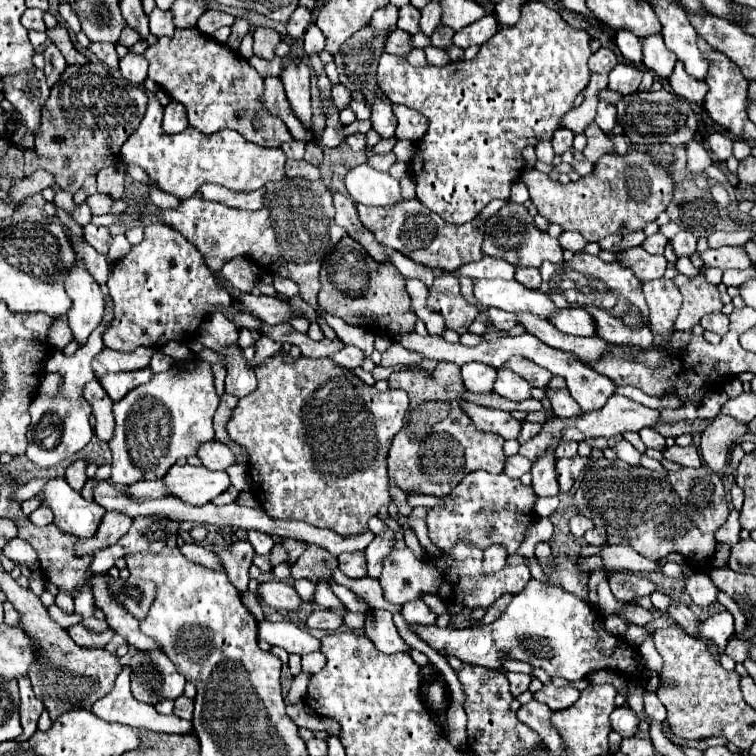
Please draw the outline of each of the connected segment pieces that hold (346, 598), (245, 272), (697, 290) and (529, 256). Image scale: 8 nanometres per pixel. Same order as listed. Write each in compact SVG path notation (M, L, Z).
M327 580L329 582L329 586L333 588L333 594L349 608L349 610L361 610L361 612L367 612L367 606L349 590L349 588L345 588L343 590L343 586L339 586L339 584L335 584L333 580Z
M233 258L231 262L227 262L221 268L221 276L229 280L237 290L243 290L243 292L251 292L259 280L251 268L251 262L245 258Z
M677 274L673 280L679 286L679 292L683 294L683 304L675 322L675 330L691 330L699 324L699 320L705 314L721 312L721 296L717 286L709 284L703 274L699 274L695 280L689 280L683 274Z
M507 202L495 216L491 216L485 222L483 252L495 258L503 258L513 266L539 266L543 260L551 260L551 262L563 260L563 250L559 246L559 240L551 238L547 232L541 232L533 224L533 218L529 216L527 208L515 202Z

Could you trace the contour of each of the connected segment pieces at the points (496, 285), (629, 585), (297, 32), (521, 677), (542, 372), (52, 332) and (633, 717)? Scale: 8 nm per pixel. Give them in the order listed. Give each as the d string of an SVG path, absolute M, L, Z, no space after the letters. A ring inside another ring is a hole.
M473 280L473 298L485 308L495 306L507 312L531 312L541 318L547 318L557 310L547 294L529 290L517 280Z
M621 570L609 576L609 584L611 584L613 596L621 602L635 602L643 596L649 596L655 590L655 584L651 580L629 572L621 572Z
M299 6L287 22L287 38L291 38L291 40L301 38L309 24L311 24L311 12L307 8Z
M505 672L505 674L511 682L511 694L513 696L519 696L521 692L525 692L529 688L529 682L531 682L529 674L517 674L517 672Z
M513 356L501 368L513 370L515 374L519 374L521 378L525 378L535 388L547 388L547 384L549 384L553 377L553 374L549 370L545 370L545 368L533 364L531 360L525 360L521 356Z
M55 318L55 320L53 320L53 324L51 324L51 328L49 328L47 340L49 340L49 346L53 346L55 350L65 348L65 346L73 340L73 334L71 334L65 318Z
M621 706L611 712L611 728L617 730L623 738L635 736L637 726L639 726L639 716L631 708Z

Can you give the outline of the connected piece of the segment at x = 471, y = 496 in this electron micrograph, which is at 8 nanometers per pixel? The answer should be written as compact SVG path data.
M481 470L473 472L471 476L465 476L457 488L453 488L445 506L435 506L429 510L429 516L425 518L429 538L443 550L449 550L459 540L465 540L479 548L503 544L509 554L515 554L523 540L525 528L537 520L537 514L533 512L535 498L533 488L523 486L507 474L487 474Z

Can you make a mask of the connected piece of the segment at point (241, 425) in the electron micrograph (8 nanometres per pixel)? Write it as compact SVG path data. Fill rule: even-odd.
M283 352L269 358L255 370L259 388L239 400L227 422L233 442L245 446L251 454L249 476L251 492L271 518L305 520L317 528L329 528L341 536L367 532L369 518L377 516L381 506L391 504L387 454L393 436L401 430L409 408L409 398L401 390L377 392L361 382L351 370L333 364L329 358L291 360Z

